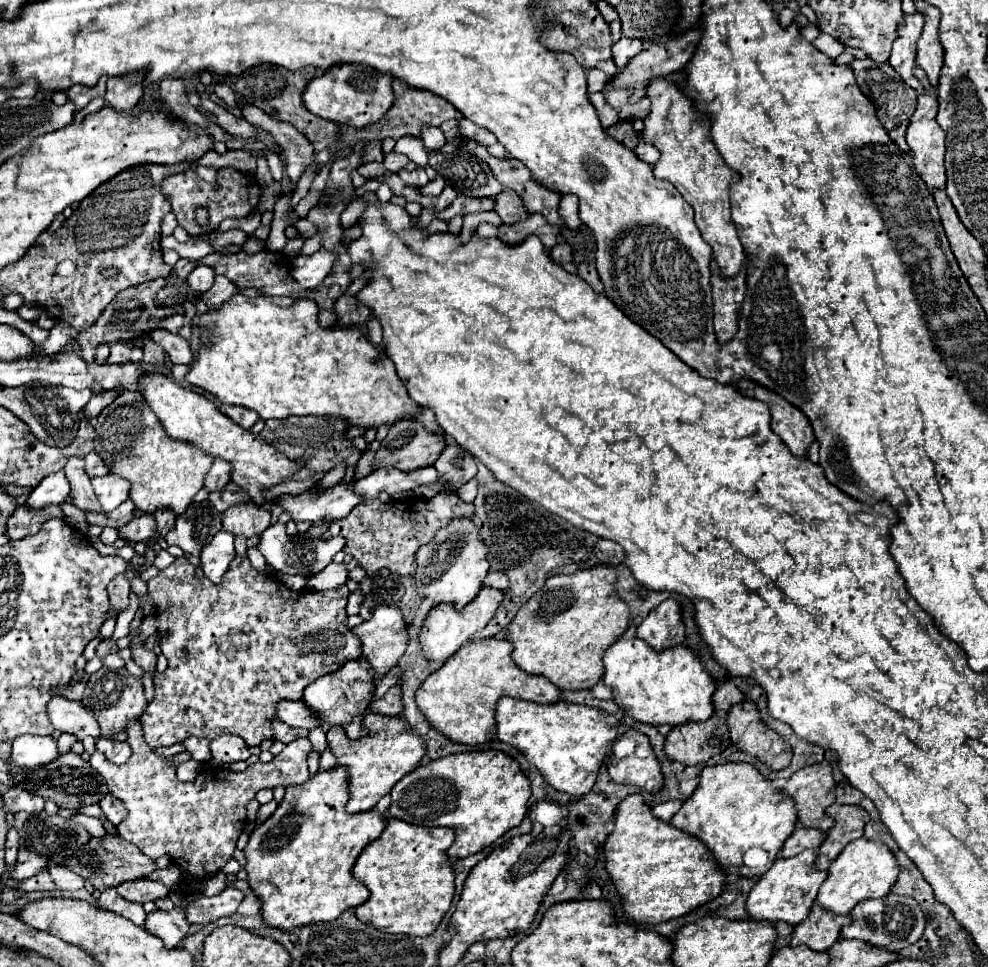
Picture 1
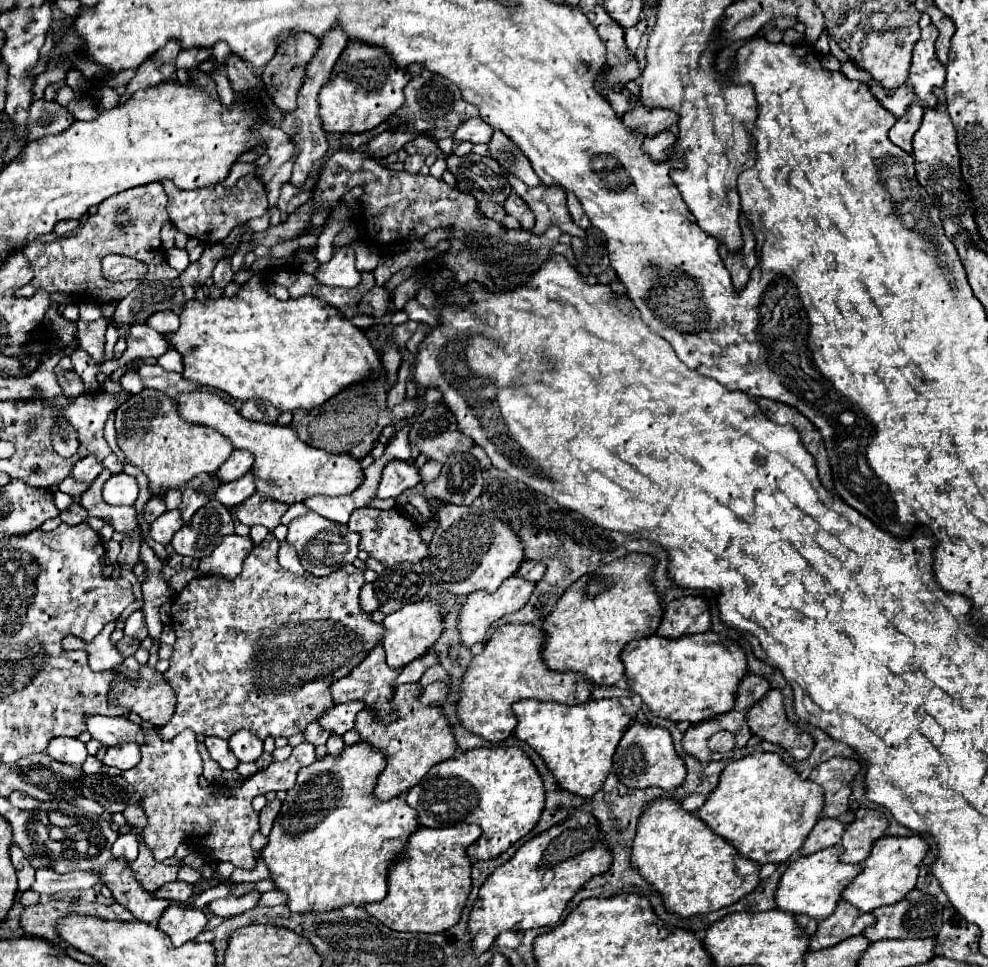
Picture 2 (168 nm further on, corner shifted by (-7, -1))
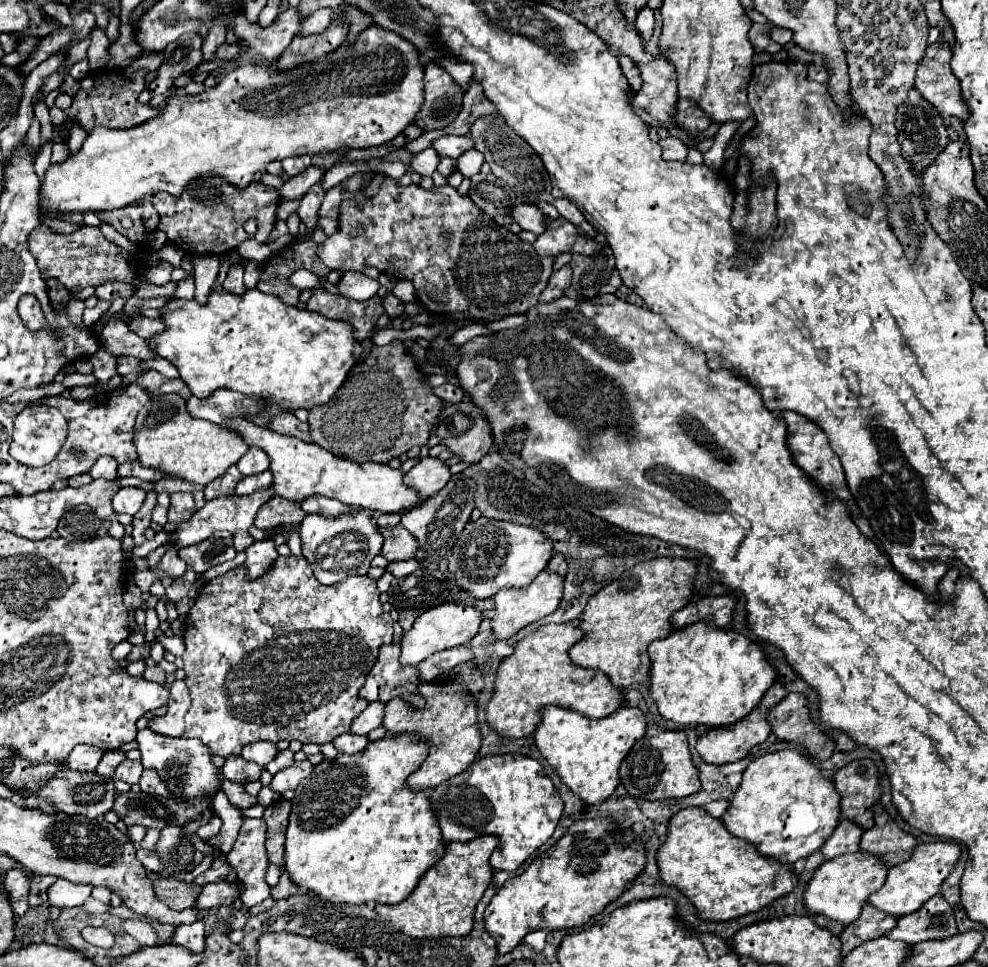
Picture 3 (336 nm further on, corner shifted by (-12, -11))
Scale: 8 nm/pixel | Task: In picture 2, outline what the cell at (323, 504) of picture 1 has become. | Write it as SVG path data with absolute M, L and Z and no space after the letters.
M393 460L385 466L383 476L381 476L381 484L377 490L379 498L397 498L399 494L403 494L407 488L413 488L421 484L421 474L419 468L413 466L411 462L399 462Z

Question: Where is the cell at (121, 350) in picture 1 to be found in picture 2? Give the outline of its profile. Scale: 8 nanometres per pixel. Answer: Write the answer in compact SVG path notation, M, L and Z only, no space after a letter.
M109 320L106 330L106 343L105 343L105 360L113 359L113 346L119 339L117 327Z

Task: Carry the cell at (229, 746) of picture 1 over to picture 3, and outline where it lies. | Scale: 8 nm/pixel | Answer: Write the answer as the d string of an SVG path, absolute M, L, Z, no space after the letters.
M254 742L254 744L246 744L242 748L242 754L240 756L244 760L248 760L248 762L256 762L258 766L266 768L266 764L270 760L274 760L276 754L278 754L276 744L272 744L272 742Z

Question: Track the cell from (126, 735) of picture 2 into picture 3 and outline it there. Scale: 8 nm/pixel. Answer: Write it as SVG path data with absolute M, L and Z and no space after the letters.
M144 728L138 732L136 742L138 748L142 750L144 768L156 768L160 778L168 784L172 792L180 792L188 798L200 798L204 792L214 796L218 792L218 784L220 784L220 780L216 778L218 768L210 762L210 752L200 740L168 738L152 732L150 728Z

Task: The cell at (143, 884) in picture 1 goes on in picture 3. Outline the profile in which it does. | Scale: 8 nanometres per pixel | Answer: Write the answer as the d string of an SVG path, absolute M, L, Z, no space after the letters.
M218 880L214 884L202 886L200 896L196 898L196 908L210 910L210 908L220 908L220 906L230 906L236 896L238 896L236 884L228 884L226 880Z

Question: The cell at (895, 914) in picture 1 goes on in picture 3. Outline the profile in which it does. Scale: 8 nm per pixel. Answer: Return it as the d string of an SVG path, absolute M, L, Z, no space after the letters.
M932 896L920 910L900 916L898 924L886 932L886 938L906 944L918 944L924 940L940 940L954 936L956 922L950 904L940 896Z

